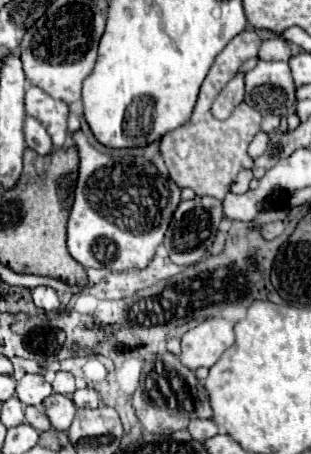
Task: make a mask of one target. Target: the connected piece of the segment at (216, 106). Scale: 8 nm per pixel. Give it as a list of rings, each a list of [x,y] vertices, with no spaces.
[[[236,74],[226,84],[226,88],[216,96],[212,104],[212,116],[218,120],[226,120],[242,100],[244,100],[244,76]]]

